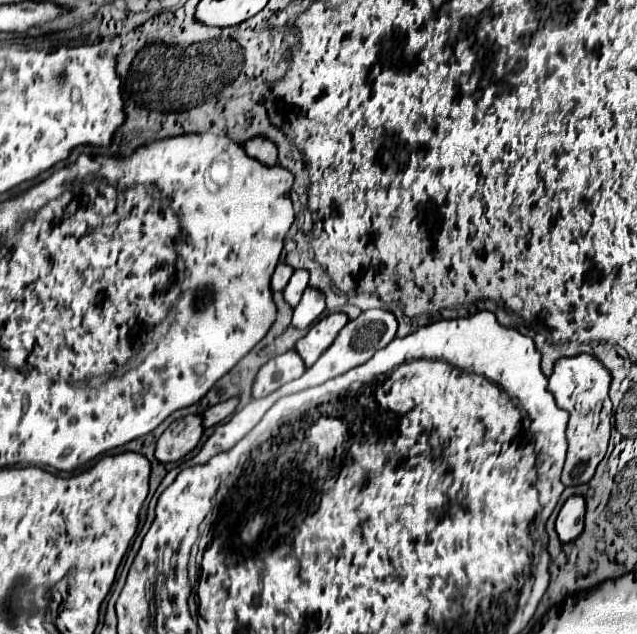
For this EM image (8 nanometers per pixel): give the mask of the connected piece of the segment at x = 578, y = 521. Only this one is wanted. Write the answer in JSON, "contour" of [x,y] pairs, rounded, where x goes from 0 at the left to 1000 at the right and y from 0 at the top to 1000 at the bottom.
{"contour":[[[895,784],[879,803],[873,819],[873,841],[882,860],[904,853],[917,838],[917,803],[920,797],[914,784]]]}

